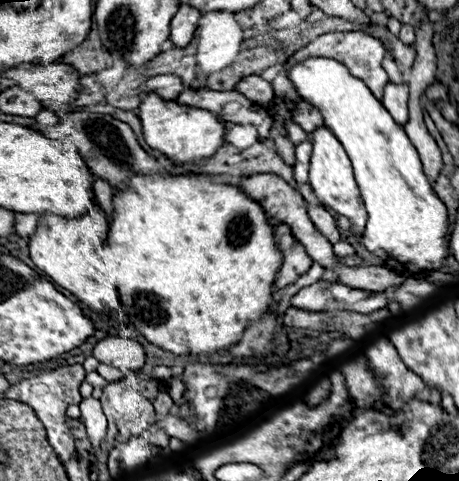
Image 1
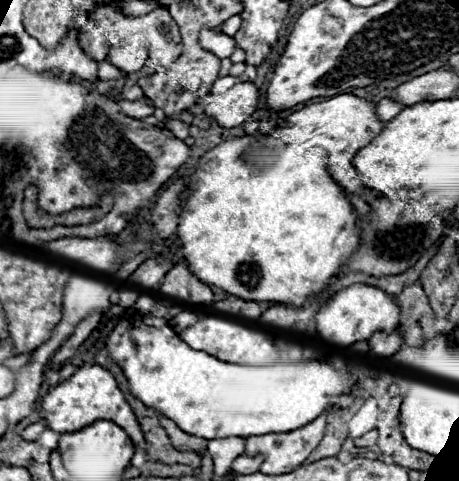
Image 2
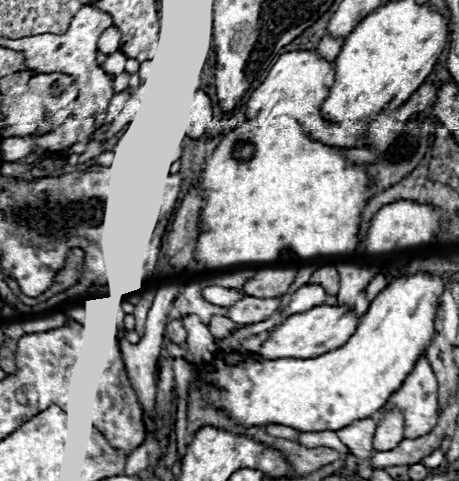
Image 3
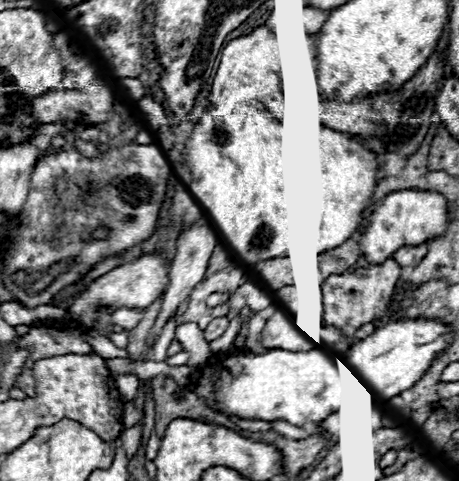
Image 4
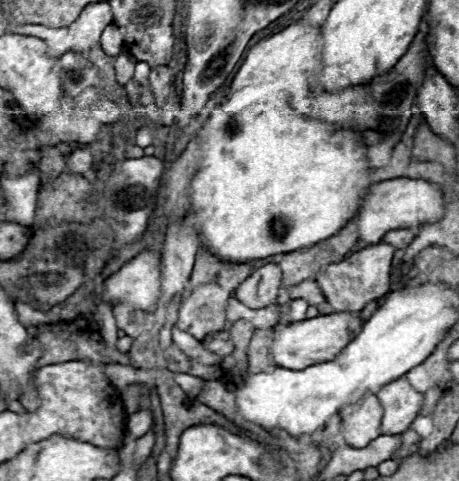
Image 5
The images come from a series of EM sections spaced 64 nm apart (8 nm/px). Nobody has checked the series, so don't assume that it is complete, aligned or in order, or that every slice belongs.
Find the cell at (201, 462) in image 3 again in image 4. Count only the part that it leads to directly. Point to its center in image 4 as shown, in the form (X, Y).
(187, 447)

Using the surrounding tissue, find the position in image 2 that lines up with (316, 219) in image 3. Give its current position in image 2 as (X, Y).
(303, 255)

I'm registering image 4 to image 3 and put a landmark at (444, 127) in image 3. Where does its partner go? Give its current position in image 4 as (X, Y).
(442, 117)

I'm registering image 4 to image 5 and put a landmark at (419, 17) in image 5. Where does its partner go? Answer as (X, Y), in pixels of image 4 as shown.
(441, 26)

